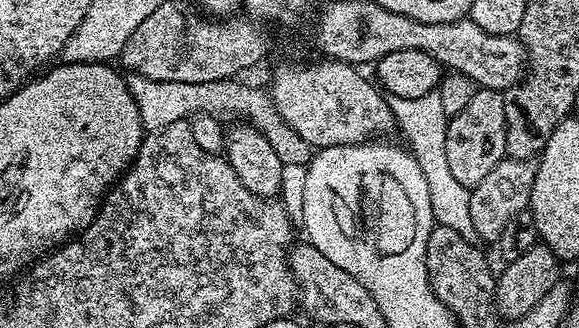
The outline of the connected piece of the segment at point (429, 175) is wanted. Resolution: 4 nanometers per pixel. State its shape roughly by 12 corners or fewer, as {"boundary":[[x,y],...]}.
{"boundary":[[435,92],[390,94],[431,192],[434,223],[477,242],[470,187],[447,165],[447,128]]}

